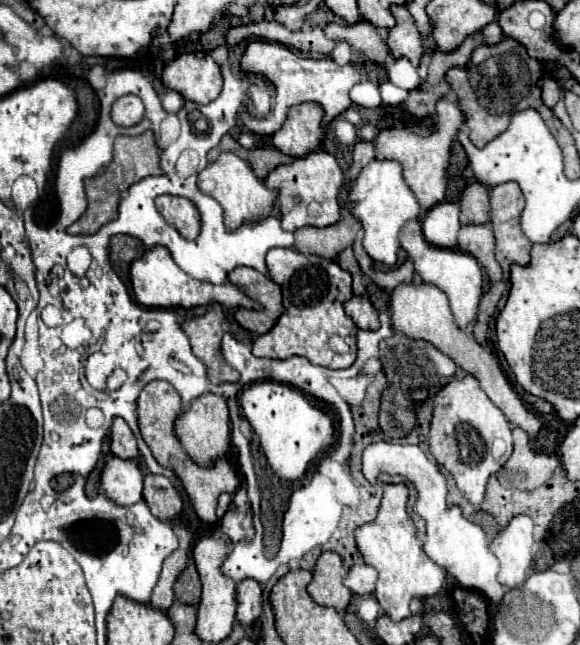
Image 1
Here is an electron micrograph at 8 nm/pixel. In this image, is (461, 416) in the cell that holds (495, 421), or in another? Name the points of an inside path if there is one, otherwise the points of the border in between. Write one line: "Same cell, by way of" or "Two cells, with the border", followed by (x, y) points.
Same cell, by way of (478, 420)

